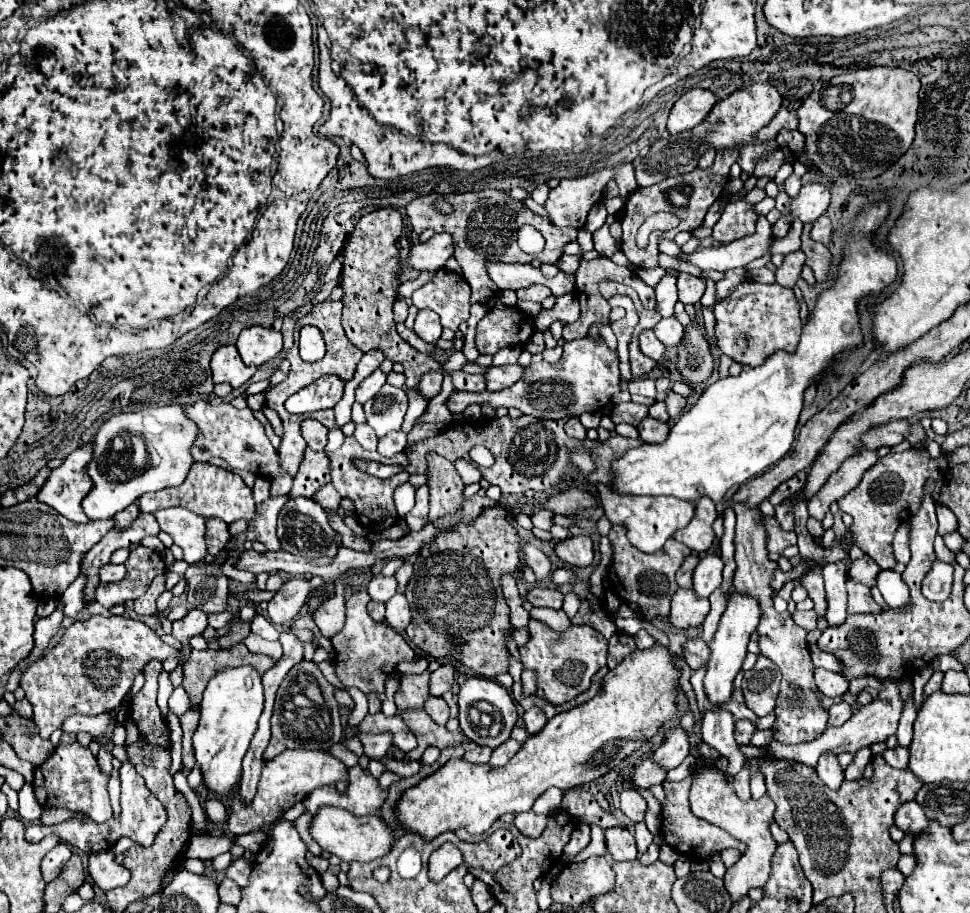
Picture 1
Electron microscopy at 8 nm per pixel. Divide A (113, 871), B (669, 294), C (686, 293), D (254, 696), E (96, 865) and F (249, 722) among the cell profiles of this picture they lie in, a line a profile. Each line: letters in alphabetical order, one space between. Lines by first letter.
A E
B
C
D F

